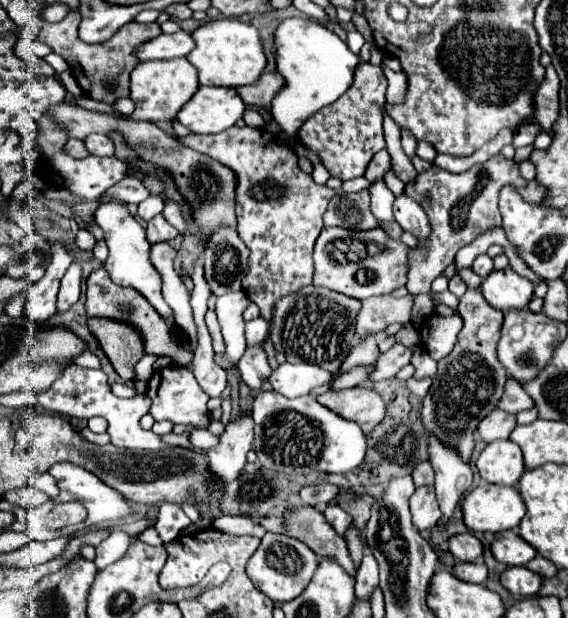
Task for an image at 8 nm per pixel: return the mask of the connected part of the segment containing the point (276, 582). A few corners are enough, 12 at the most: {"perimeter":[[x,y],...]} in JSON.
{"perimeter":[[267,532],[247,576],[273,602],[305,590],[319,556]]}

